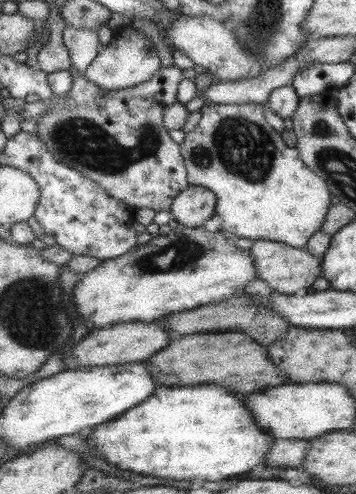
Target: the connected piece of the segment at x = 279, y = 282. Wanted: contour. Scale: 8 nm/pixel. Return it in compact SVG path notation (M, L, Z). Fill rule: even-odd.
M255 240L249 248L249 253L251 253L253 265L255 265L257 278L264 280L270 291L293 295L299 288L311 289L313 280L321 277L322 274L319 258L315 258L305 249L287 246L287 243Z

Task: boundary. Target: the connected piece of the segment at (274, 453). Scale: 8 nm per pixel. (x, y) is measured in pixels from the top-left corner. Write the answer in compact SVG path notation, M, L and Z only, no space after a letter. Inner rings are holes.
M272 440L269 444L266 462L270 469L280 467L283 469L297 469L303 463L309 442L305 440Z

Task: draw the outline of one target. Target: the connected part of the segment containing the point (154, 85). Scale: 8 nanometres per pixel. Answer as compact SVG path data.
M175 66L159 68L151 80L139 83L128 89L107 90L107 95L101 97L101 101L91 103L91 105L85 105L85 107L83 107L83 105L73 105L73 107L71 107L71 105L65 103L67 95L60 96L54 94L51 100L49 100L51 102L51 109L49 109L45 115L41 115L39 121L36 122L38 130L35 134L41 136L41 140L43 140L43 142L47 144L47 148L49 148L49 152L54 154L55 158L59 159L59 162L63 162L63 164L67 164L67 166L79 170L81 174L85 174L87 178L91 178L91 180L95 180L95 182L99 182L110 196L129 204L132 209L149 208L149 210L154 210L154 212L159 210L169 211L174 199L189 185L187 182L186 168L183 168L185 159L182 157L181 146L177 146L177 144L167 136L167 128L163 126L162 120L163 110L166 106L177 102L177 90L179 82L182 81L181 78L183 78L183 76L181 76L181 69L175 68Z

